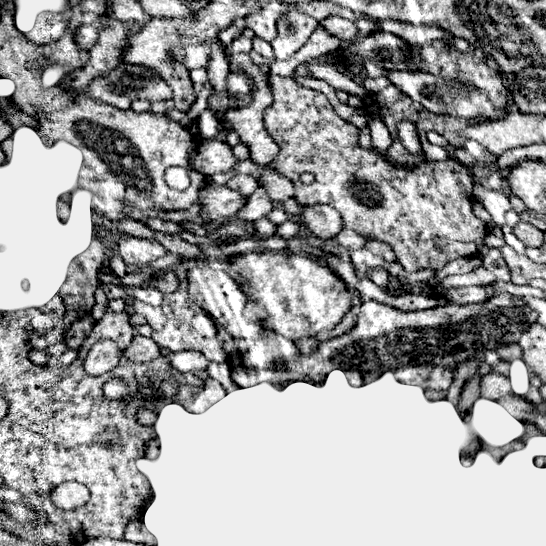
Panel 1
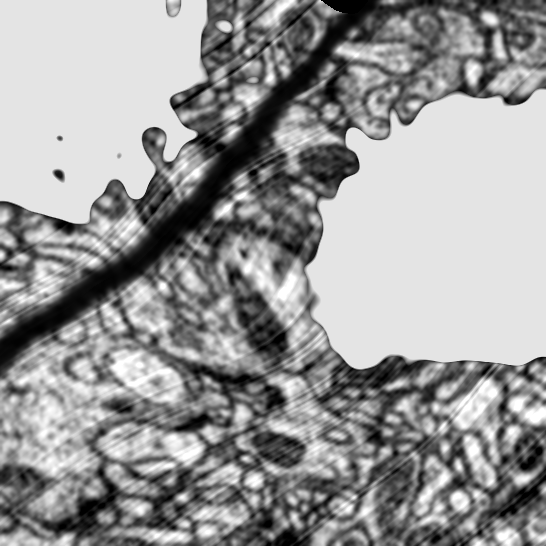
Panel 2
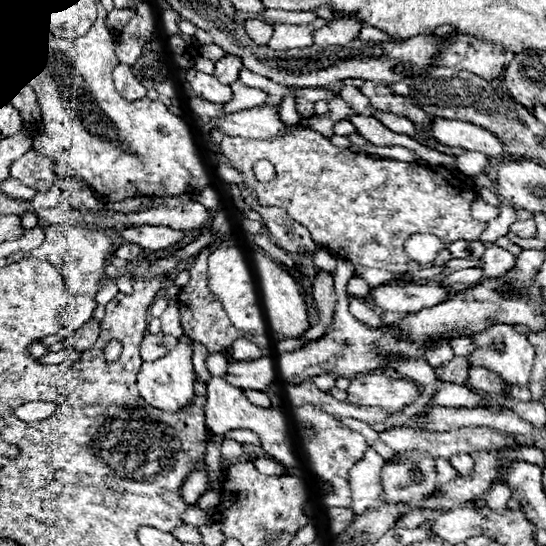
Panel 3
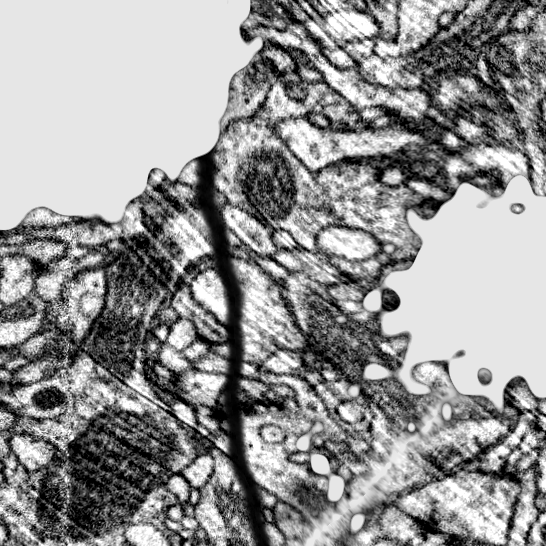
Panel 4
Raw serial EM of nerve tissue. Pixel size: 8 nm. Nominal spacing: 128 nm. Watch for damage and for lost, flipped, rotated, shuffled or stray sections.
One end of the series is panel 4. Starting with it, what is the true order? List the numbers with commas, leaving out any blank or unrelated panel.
4, 3, 1, 2

